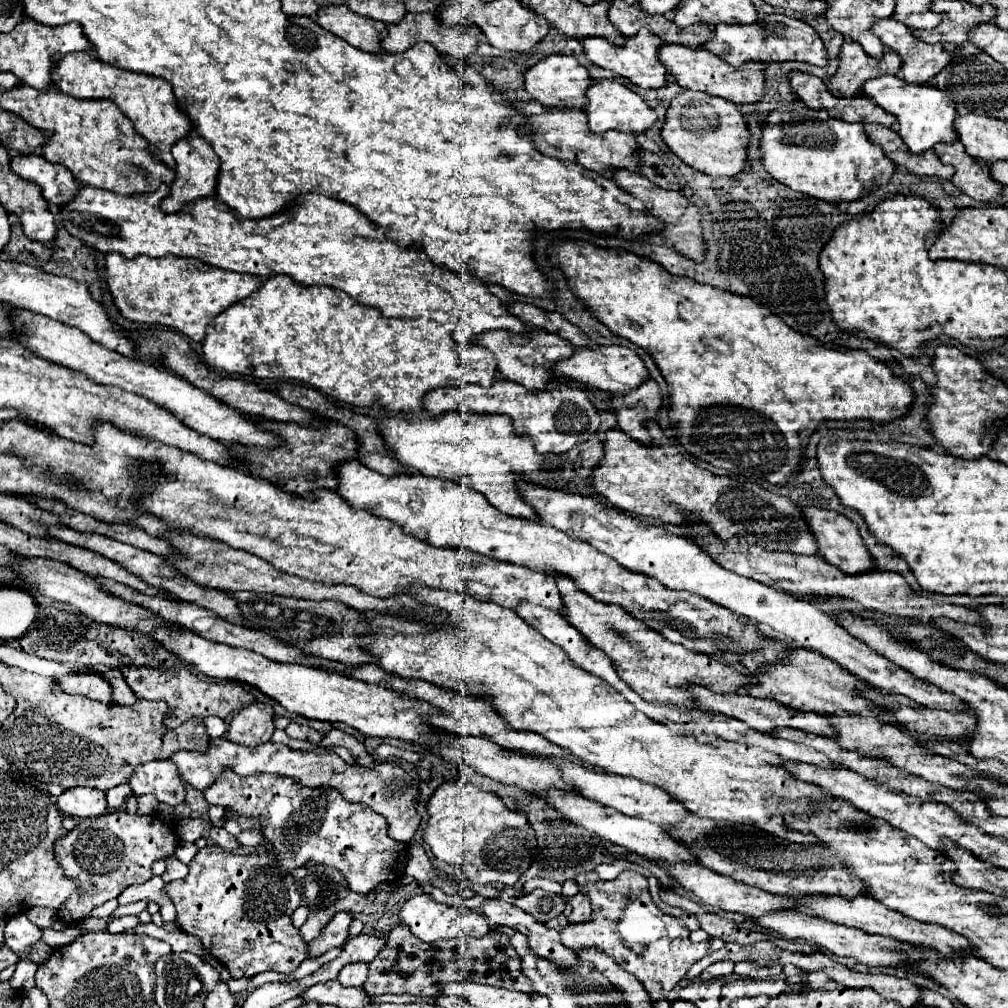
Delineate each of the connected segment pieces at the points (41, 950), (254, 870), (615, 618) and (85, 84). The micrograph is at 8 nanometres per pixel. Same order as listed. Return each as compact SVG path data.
M39 942L35 948L32 948L32 952L29 954L30 960L37 964L45 962L49 956L51 956L51 948L45 942Z
M227 770L227 772L223 772L223 774L215 780L215 784L213 784L211 788L205 790L205 798L207 798L209 804L231 806L236 813L243 814L244 816L253 816L253 814L255 814L255 816L261 816L261 818L263 818L263 828L261 831L265 840L273 846L273 852L267 852L265 848L257 848L257 852L253 852L253 854L229 854L229 852L225 852L223 848L209 844L209 846L201 848L201 850L195 854L195 858L189 862L189 874L187 874L183 880L175 880L175 882L165 884L165 892L169 894L169 898L173 900L173 904L175 904L175 908L177 908L177 924L179 924L179 928L181 928L183 932L187 932L187 934L197 936L197 938L203 942L205 952L209 952L217 962L221 962L221 964L231 972L233 978L255 976L255 974L267 972L267 970L273 970L273 972L279 972L279 974L289 976L289 974L293 974L293 972L299 968L299 964L307 958L307 944L303 942L303 938L299 936L299 930L297 930L297 928L293 926L293 922L291 922L291 914L293 914L295 908L301 904L301 892L299 892L299 888L297 888L297 884L295 884L295 878L293 878L293 874L291 874L295 868L301 868L301 866L305 866L307 862L311 862L311 864L321 864L321 866L327 866L327 868L335 868L335 870L339 870L339 872L345 876L349 890L353 890L353 892L357 892L357 894L369 894L375 886L379 886L379 884L383 884L383 882L389 882L389 884L391 884L391 882L399 882L399 880L403 878L403 874L405 874L405 866L407 866L407 858L409 858L409 844L401 844L401 842L389 838L389 836L387 836L387 822L385 822L377 812L373 812L371 808L367 808L367 806L363 806L363 804L345 802L345 798L341 798L341 794L335 792L333 788L311 788L311 790L309 790L309 788L303 788L303 786L295 784L291 778L281 778L281 776L273 776L273 774L237 776L237 774L233 774L231 770Z
M555 574L555 580L563 598L563 618L571 626L575 626L593 646L597 646L611 658L619 678L625 680L641 698L693 710L697 708L697 704L689 692L681 690L683 684L703 684L713 692L741 692L741 688L755 682L751 676L721 664L713 656L695 654L691 650L685 650L685 646L667 642L663 634L651 630L637 618L631 618L631 614L627 614L627 610L623 610L621 606L611 606L591 598L589 594L583 594L575 586L575 582L571 582L571 578Z
M89 52L65 54L63 60L55 62L51 78L59 90L73 98L113 100L121 108L121 112L133 122L135 132L149 142L149 152L155 154L155 158L159 158L161 162L165 162L169 168L175 168L175 162L171 158L171 146L189 134L191 124L187 116L183 116L183 112L179 110L171 84L159 78L151 78L149 74L119 70L117 66L111 66L107 62L99 62Z

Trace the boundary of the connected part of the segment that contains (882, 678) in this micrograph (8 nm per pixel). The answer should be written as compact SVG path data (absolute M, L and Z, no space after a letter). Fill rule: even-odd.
M519 482L519 494L527 498L527 504L539 514L539 520L543 524L565 532L569 538L591 544L599 552L615 558L627 570L635 570L651 578L657 578L659 582L663 582L663 586L669 586L671 590L695 592L711 602L729 608L733 614L749 616L753 622L773 628L781 638L831 658L833 662L843 666L843 670L855 674L865 684L875 686L883 692L903 694L921 706L941 710L965 708L963 702L959 702L959 698L953 698L951 694L939 690L937 686L929 686L927 682L913 678L907 670L895 666L881 654L869 650L865 642L851 636L829 614L821 612L811 602L725 570L723 566L713 562L699 546L695 546L695 542L665 532L663 526L647 526L643 522L637 522L633 516L619 512L615 506L603 504L589 496L569 494L563 490L547 490L545 486L531 486L531 482Z

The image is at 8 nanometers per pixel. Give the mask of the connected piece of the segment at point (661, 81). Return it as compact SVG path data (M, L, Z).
M639 30L639 34L625 38L625 46L615 46L605 38L583 38L581 44L589 62L627 78L641 88L661 88L667 84L667 72L663 70L663 64L657 60L657 48L663 44L663 40L651 34L651 30Z

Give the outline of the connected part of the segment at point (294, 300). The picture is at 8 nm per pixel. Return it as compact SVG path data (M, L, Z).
M285 274L267 278L255 294L235 302L233 306L229 306L227 310L223 310L219 316L213 318L213 322L207 326L207 336L203 340L203 360L211 368L219 368L219 370L225 370L225 372L269 378L269 380L297 380L297 382L305 382L305 384L315 386L317 390L321 390L323 394L331 396L339 402L347 402L347 404L353 404L353 406L381 406L381 408L389 408L393 412L419 412L423 408L423 396L425 396L427 390L433 390L433 388L439 388L439 386L463 386L463 384L469 384L469 382L481 384L483 380L491 382L495 372L497 372L495 358L487 348L469 346L469 356L459 356L459 344L437 322L431 322L431 320L429 322L413 322L413 320L407 320L407 318L385 318L385 316L379 316L377 310L361 306L349 294L343 294L341 290L335 290L335 288L329 288L329 286L309 286L307 288L307 286L301 286L301 284L293 282Z

